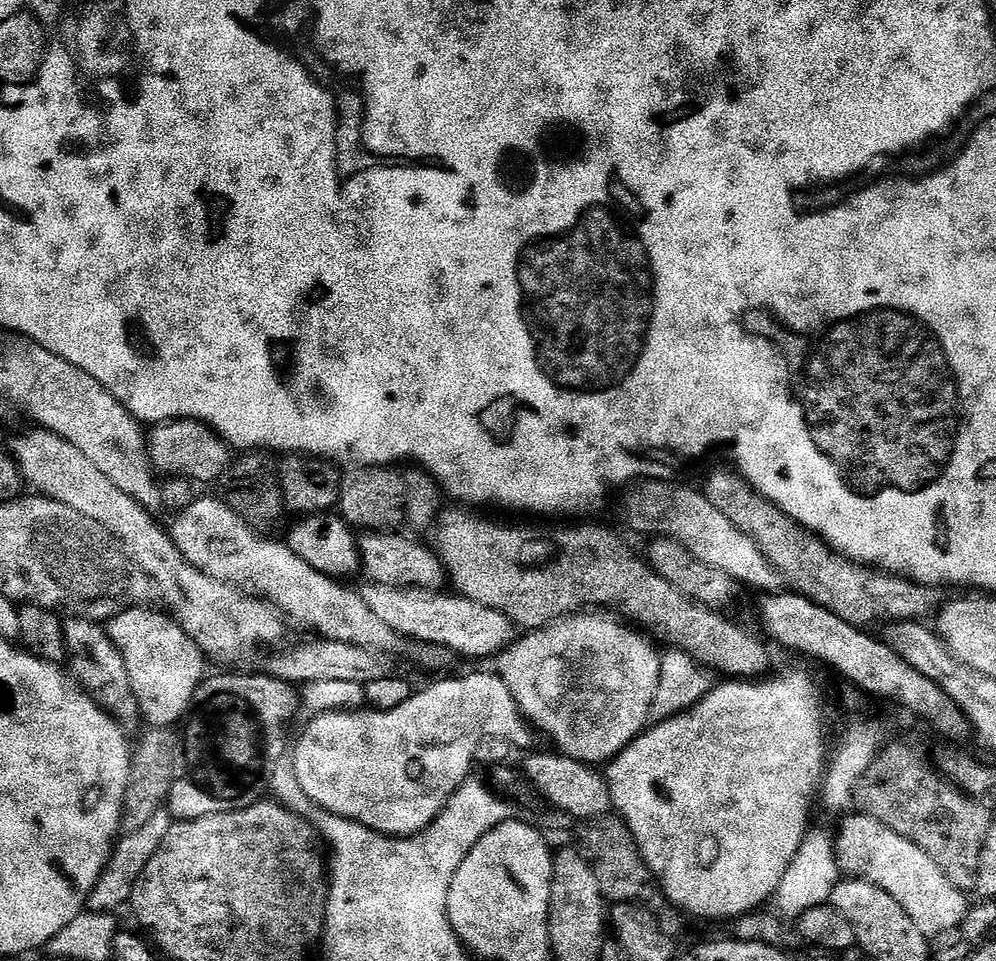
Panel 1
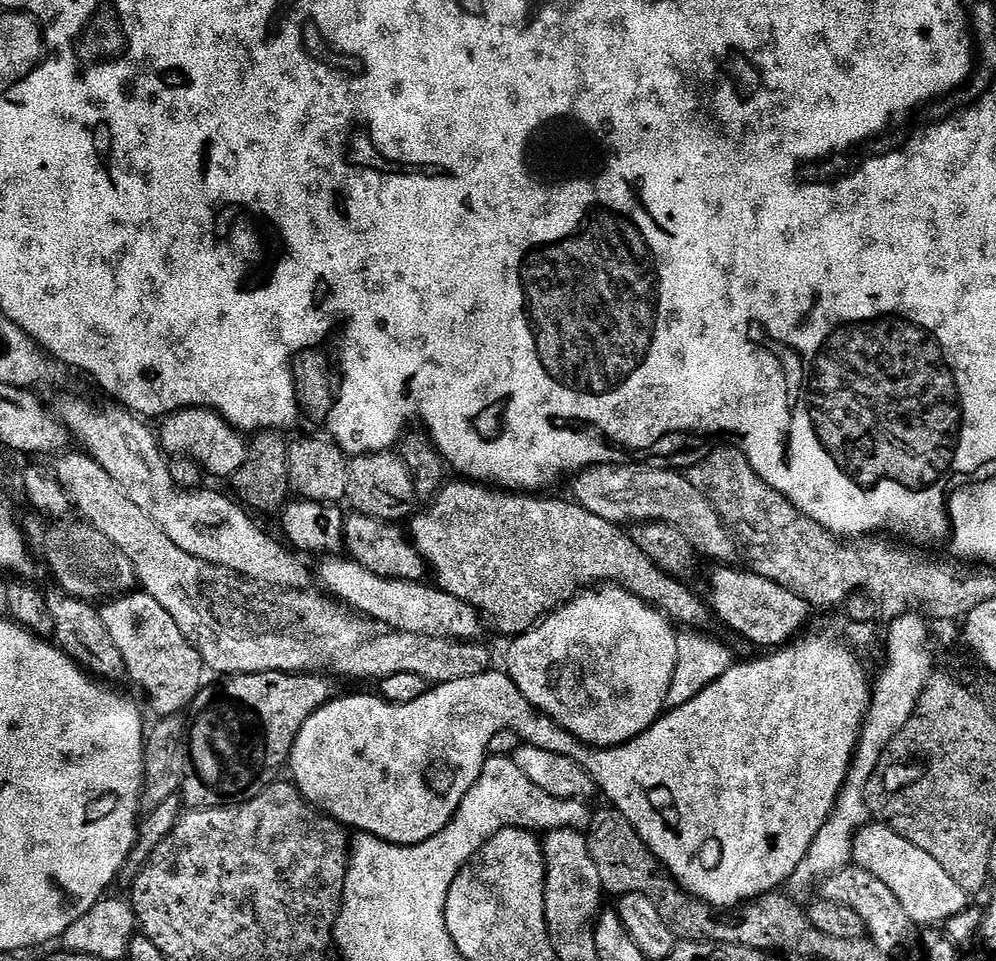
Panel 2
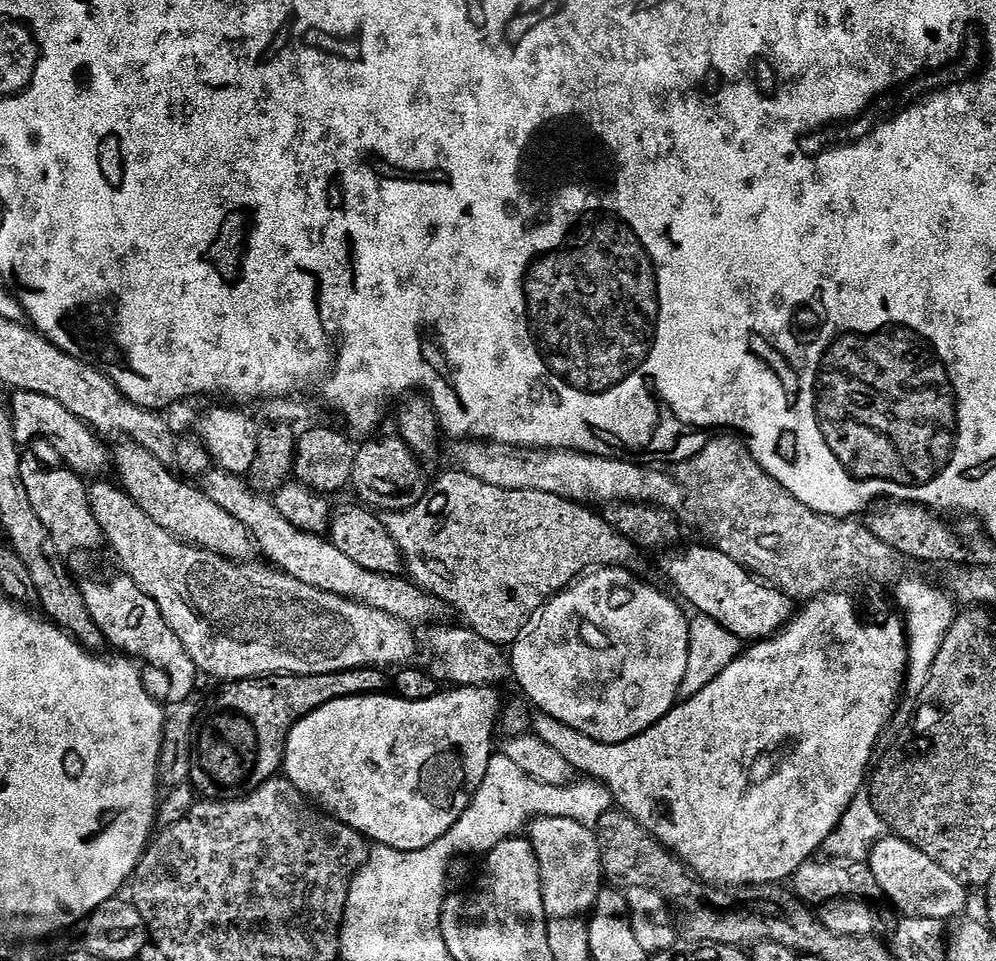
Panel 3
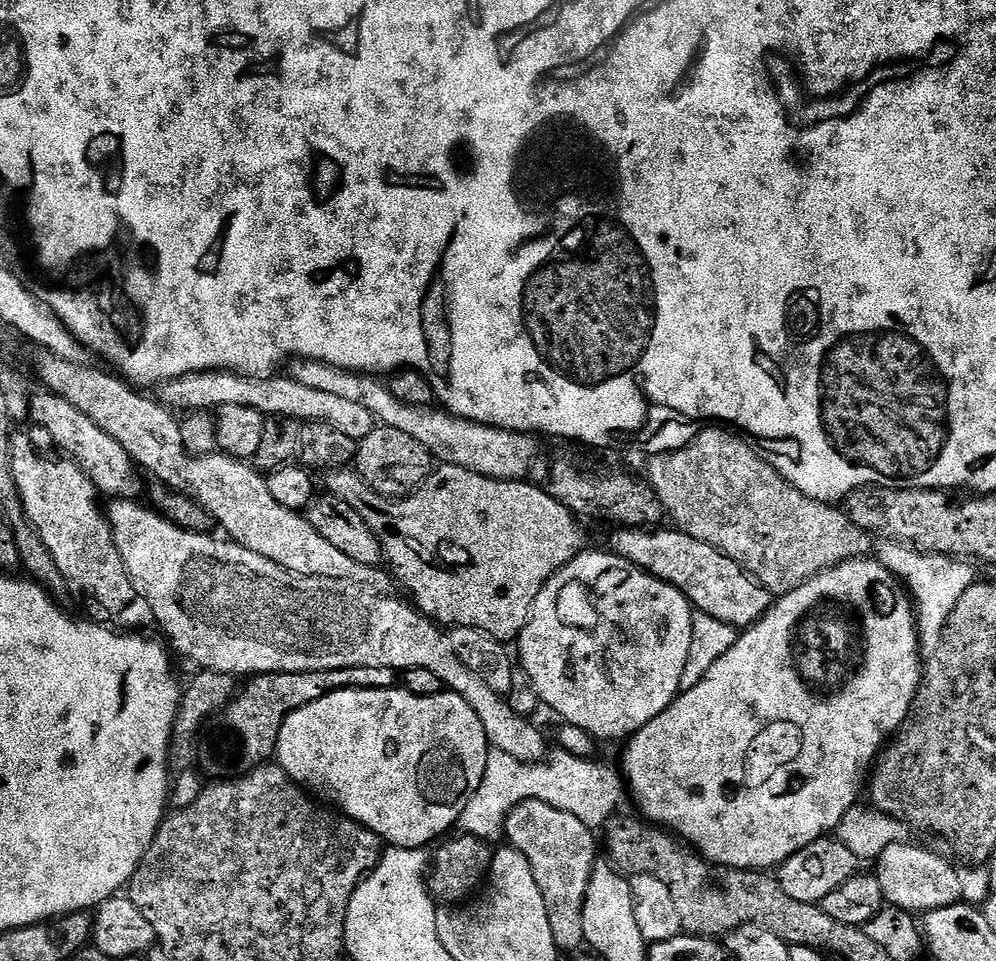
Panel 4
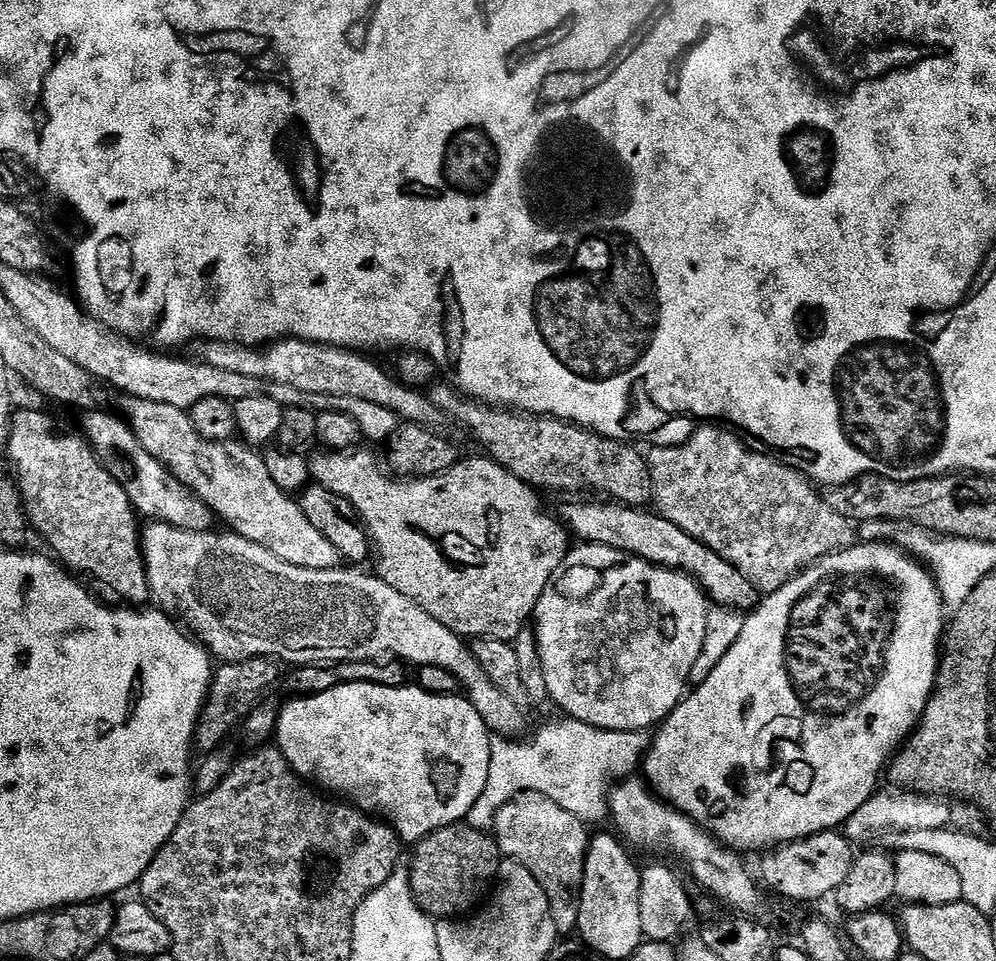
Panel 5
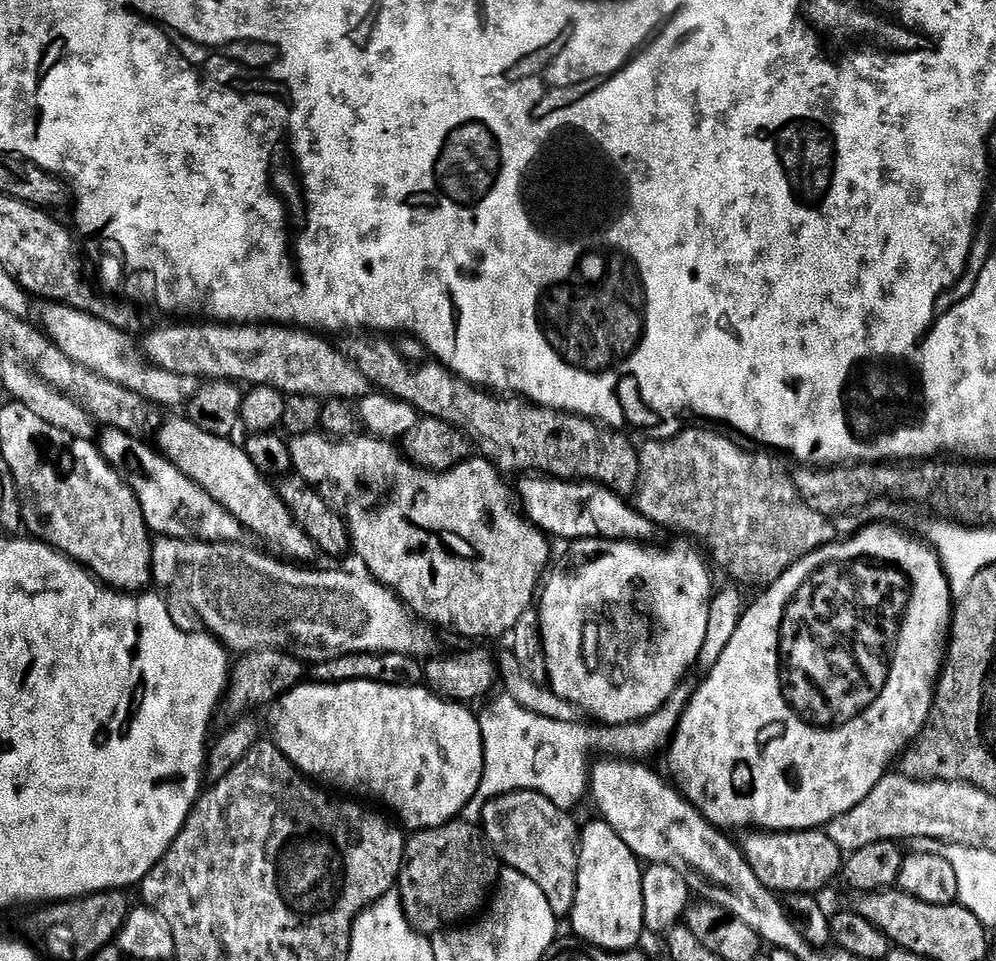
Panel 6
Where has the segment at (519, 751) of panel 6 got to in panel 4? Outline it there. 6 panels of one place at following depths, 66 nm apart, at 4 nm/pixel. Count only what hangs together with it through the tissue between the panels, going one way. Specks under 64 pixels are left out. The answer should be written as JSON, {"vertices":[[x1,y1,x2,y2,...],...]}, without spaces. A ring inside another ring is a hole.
{"vertices":[[495,750,489,751,487,756,488,765,484,768,484,777,481,778,480,785,475,785,466,810,462,810,460,815,459,827,469,836,495,841,495,836,499,837,503,833,509,814,527,800,546,802,558,810,566,810,593,830,603,829,617,815,616,803,620,800,620,788,622,792,617,769,615,772,612,768,603,768,602,765,595,764,595,759,573,756,563,750,556,750,552,761,550,756,547,762,539,764,523,764,518,762,518,758,510,758,510,754]]}

